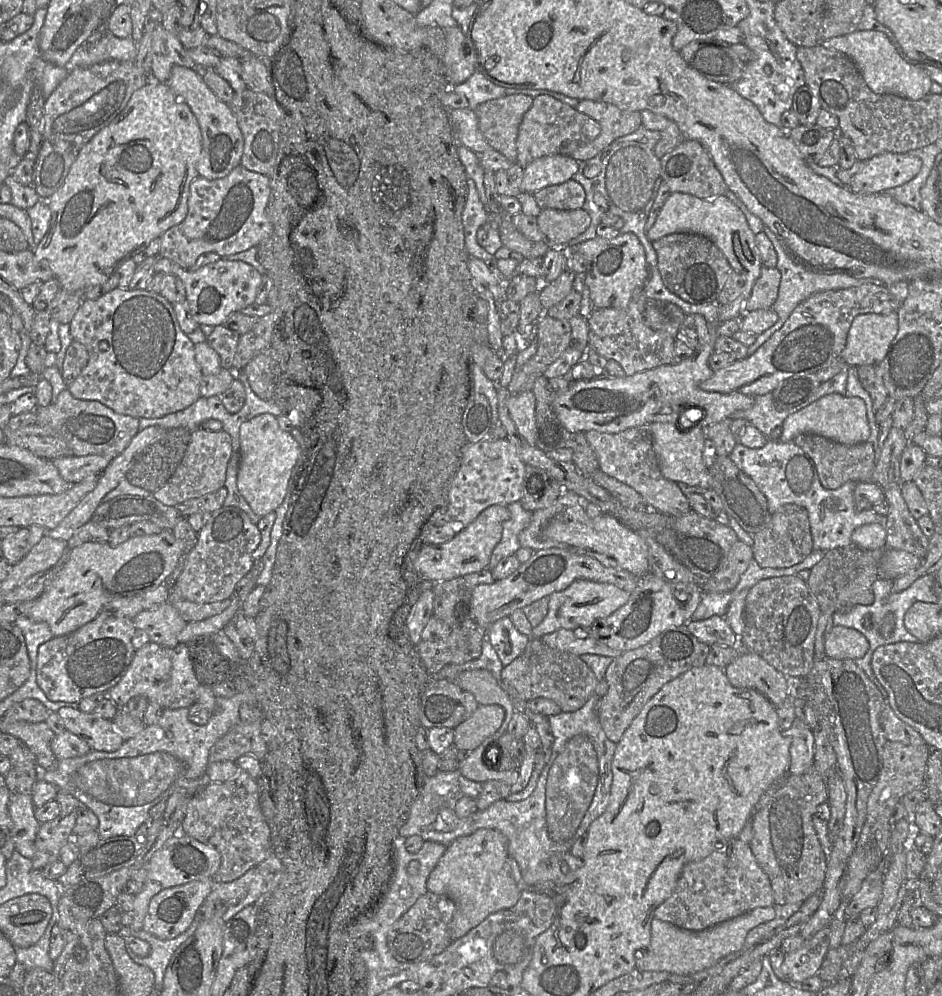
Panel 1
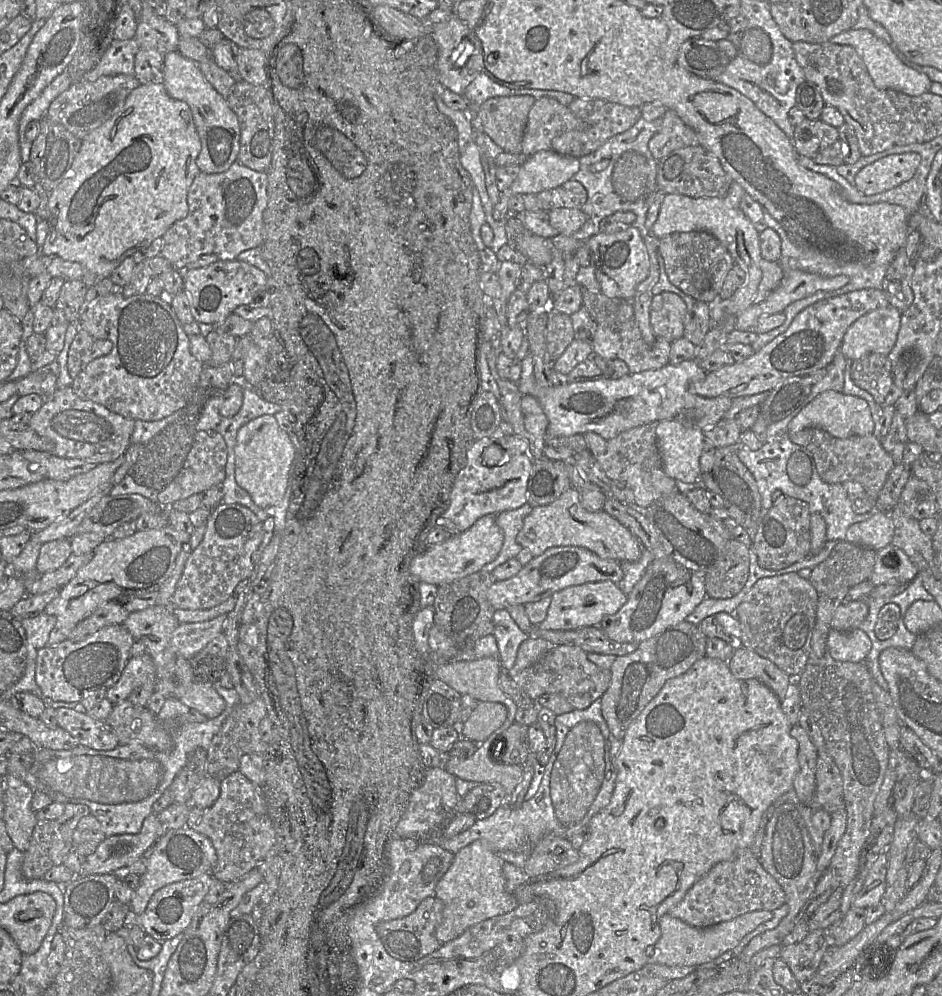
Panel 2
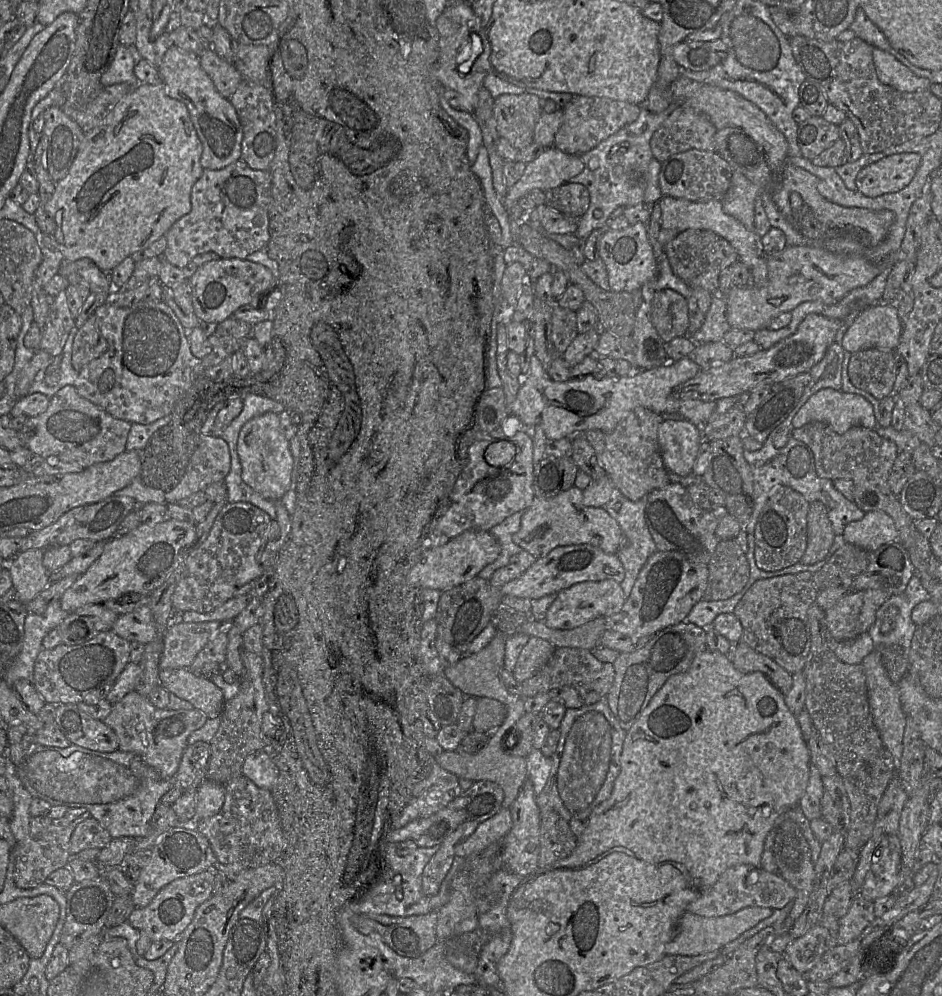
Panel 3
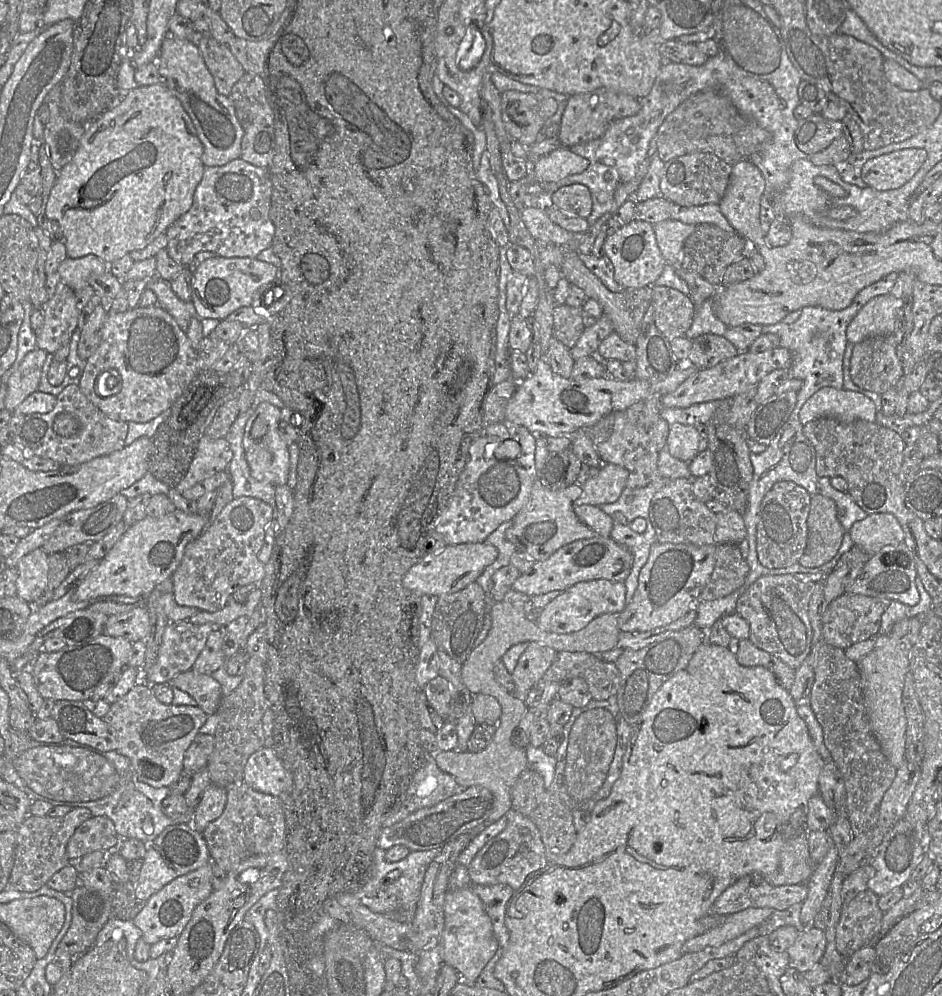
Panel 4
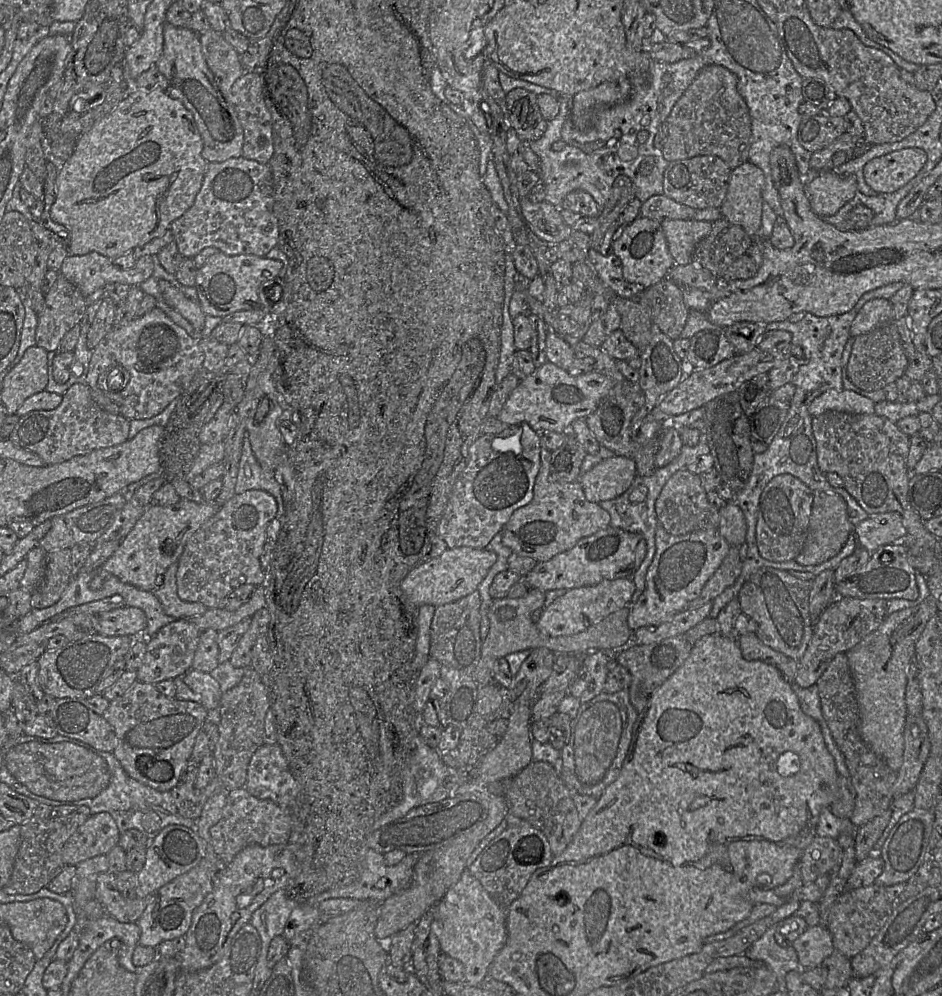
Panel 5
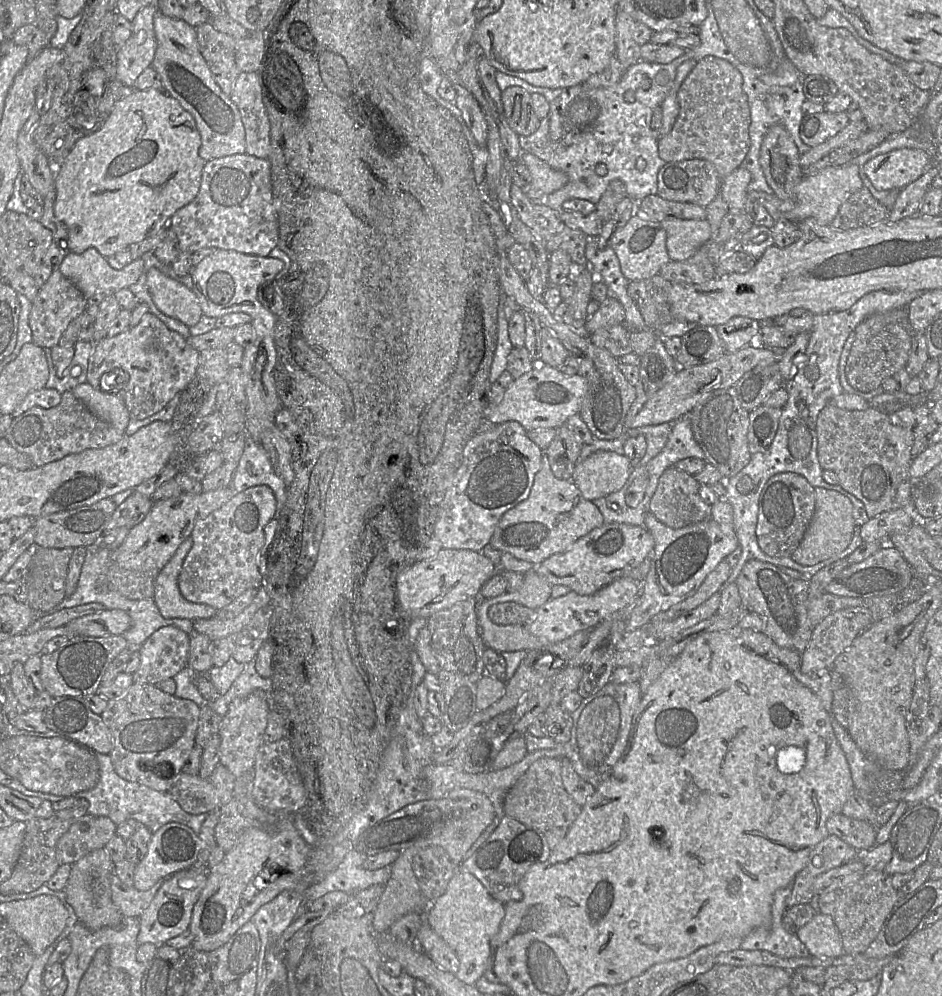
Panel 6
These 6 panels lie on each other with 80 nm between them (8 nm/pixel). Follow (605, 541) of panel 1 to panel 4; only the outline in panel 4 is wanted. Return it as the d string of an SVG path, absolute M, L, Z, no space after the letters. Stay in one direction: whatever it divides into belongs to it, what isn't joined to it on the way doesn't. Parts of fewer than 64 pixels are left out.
M536 479L528 503L512 519L512 526L506 531L506 538L516 547L517 551L523 552L536 561L548 559L561 547L580 539L594 537L610 537L613 528L613 519L599 506L580 503L583 489L582 485L574 483L564 489L549 490L543 487Z

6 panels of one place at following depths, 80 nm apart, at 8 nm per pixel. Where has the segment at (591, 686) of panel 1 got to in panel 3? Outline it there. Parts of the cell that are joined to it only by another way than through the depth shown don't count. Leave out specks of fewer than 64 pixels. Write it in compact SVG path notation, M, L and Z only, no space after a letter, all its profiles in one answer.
M556 648L549 661L534 676L521 683L522 697L528 698L551 689L570 686L577 690L584 705L591 705L606 697L614 678L613 664L599 661L591 651L581 648Z

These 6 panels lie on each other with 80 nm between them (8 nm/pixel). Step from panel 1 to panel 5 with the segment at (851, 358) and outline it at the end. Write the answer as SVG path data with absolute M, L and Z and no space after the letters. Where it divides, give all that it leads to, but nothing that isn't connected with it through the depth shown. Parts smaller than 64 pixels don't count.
M885 298L872 299L858 312L851 325L850 335L857 337L891 321L893 321L891 301Z

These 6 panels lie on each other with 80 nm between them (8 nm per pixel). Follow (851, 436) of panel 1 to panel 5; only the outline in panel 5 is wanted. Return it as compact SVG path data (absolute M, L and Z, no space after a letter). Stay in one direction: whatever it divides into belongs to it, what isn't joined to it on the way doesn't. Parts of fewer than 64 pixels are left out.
M828 390L816 397L809 406L809 413L817 417L827 411L849 414L874 414L875 403L869 398L860 396L853 391Z

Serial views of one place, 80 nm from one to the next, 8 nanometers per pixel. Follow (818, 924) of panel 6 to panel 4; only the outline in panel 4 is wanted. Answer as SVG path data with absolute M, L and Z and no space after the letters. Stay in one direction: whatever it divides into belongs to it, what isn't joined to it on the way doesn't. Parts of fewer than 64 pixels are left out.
M815 926L802 930L795 942L785 950L789 954L790 965L803 974L813 969L820 963L826 944L823 930Z

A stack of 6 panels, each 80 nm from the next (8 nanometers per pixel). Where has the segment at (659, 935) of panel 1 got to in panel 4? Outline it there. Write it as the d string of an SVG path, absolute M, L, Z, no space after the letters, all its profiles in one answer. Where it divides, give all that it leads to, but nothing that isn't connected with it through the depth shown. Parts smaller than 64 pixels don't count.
M749 907L725 915L723 922L706 932L688 939L682 946L684 954L697 952L709 946L719 946L753 927L760 925L775 910L770 907Z

